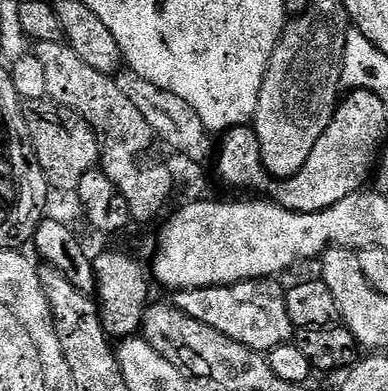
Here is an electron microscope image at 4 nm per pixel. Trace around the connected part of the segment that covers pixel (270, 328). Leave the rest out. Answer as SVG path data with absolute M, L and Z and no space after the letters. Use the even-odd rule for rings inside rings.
M263 281L237 283L233 287L206 287L192 291L177 291L173 295L173 306L181 313L193 317L201 325L215 329L217 333L240 343L253 353L266 353L278 347L292 330L283 305L284 292L275 287L267 287Z

